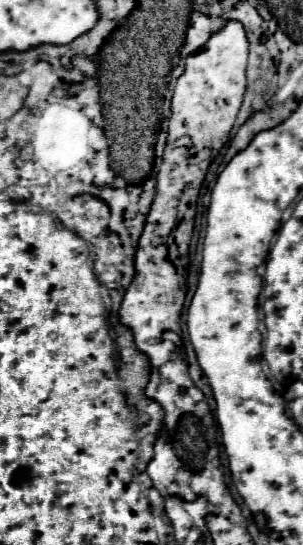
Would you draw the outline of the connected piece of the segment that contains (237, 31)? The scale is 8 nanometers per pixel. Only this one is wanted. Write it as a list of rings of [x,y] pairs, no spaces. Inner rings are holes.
[[[225,20],[225,26],[211,34],[201,52],[187,56],[185,72],[179,76],[171,98],[169,142],[175,142],[181,136],[191,136],[193,146],[209,146],[211,154],[219,152],[219,148],[227,142],[243,102],[247,84],[247,48],[249,42],[243,24],[237,20]]]

